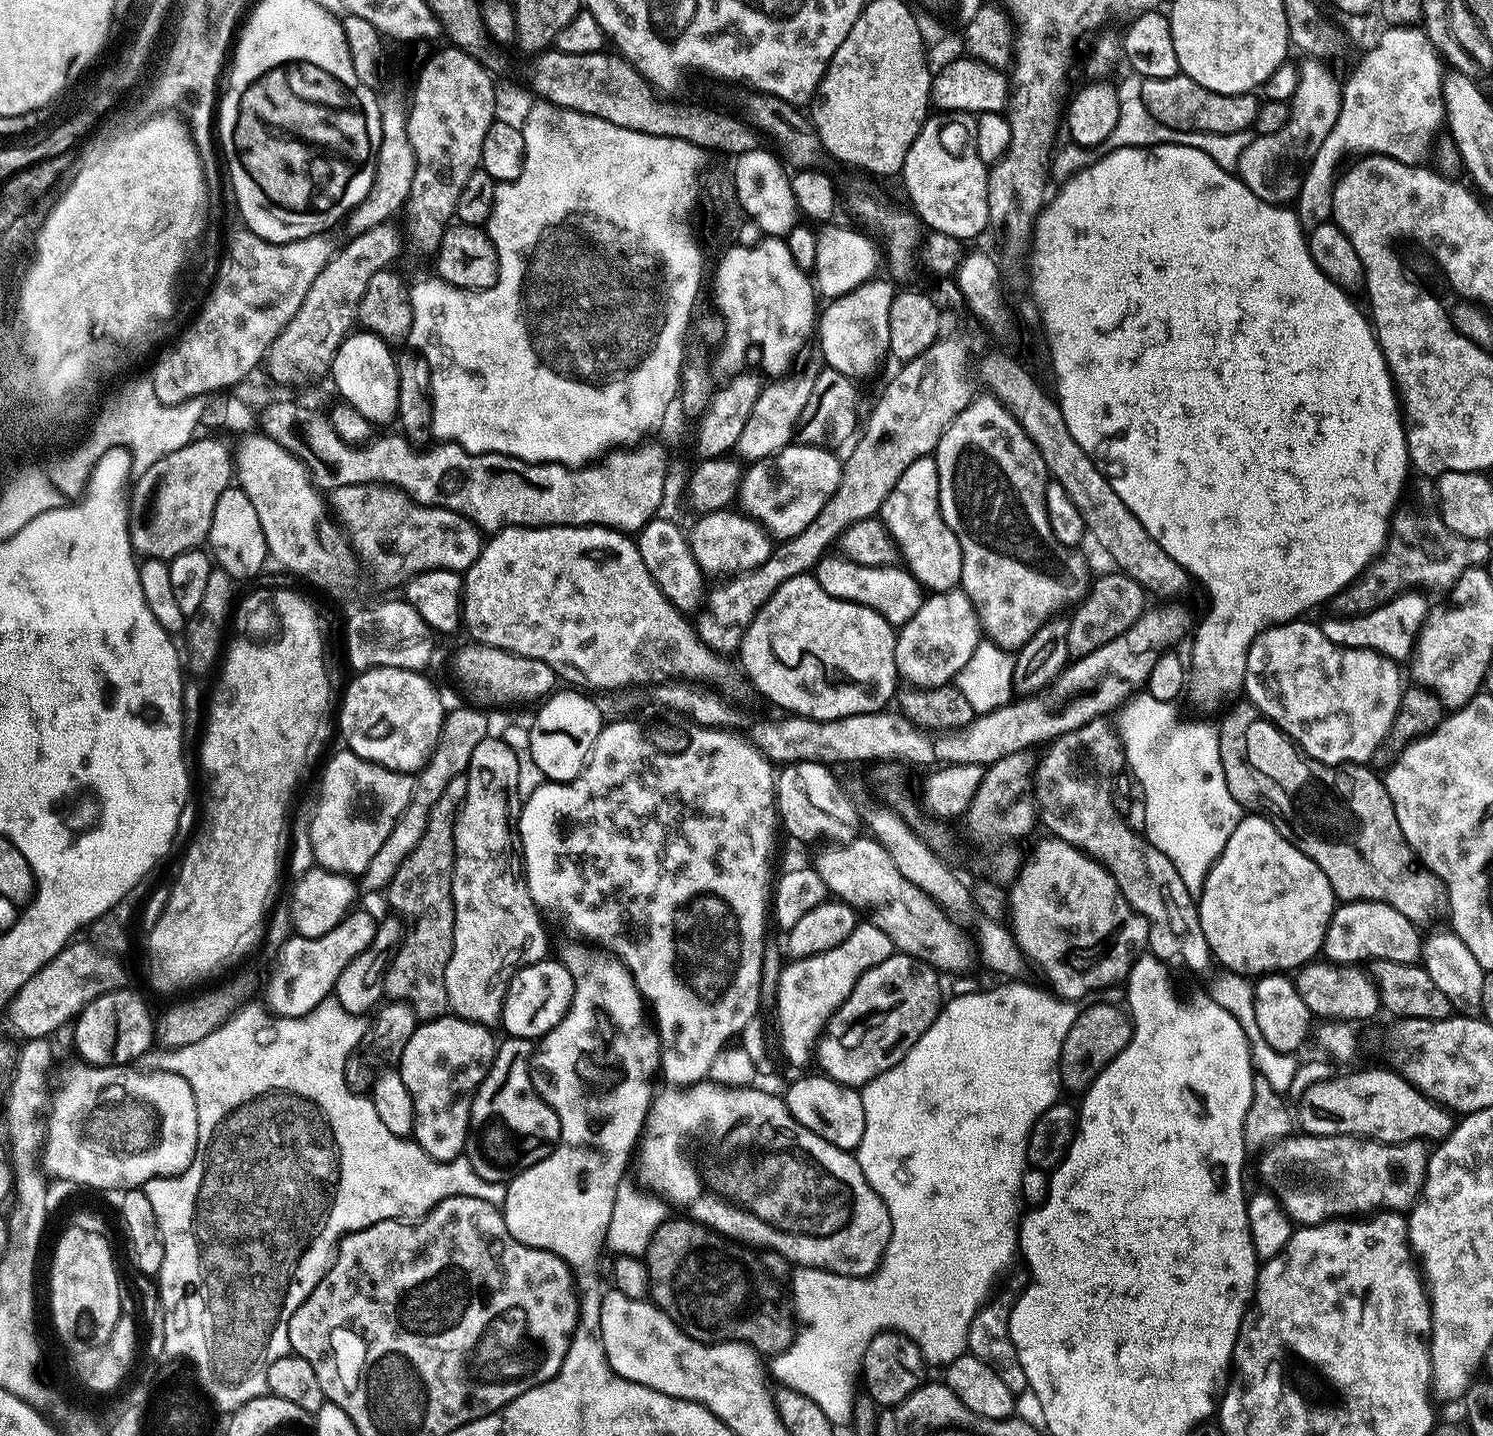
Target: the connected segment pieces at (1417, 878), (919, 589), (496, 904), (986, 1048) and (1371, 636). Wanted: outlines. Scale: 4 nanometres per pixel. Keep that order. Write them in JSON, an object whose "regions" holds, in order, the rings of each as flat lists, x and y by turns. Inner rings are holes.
{"regions":[[[1233,703,1228,713,1221,720,1218,720,1218,731,1220,734,1220,757,1222,758,1222,770,1226,774,1226,786,1230,786,1230,794,1234,794,1234,798,1240,803,1241,809,1245,813,1254,816,1264,816,1267,820,1272,821,1272,825,1278,830,1278,834,1282,834,1282,838,1286,838,1298,850,1302,850,1302,854,1306,854,1306,858,1310,858,1318,866,1318,870,1322,870,1322,874,1326,874,1326,878,1330,878,1330,886,1334,890,1337,901,1351,902,1353,900,1373,900,1374,902,1382,902,1394,906,1394,910,1398,910,1413,924,1423,925,1423,920,1432,912,1432,907,1436,904,1436,899,1441,899,1442,885,1433,872,1428,871,1423,864,1416,858,1412,847,1406,842,1406,838,1402,834,1402,826,1398,826,1398,814,1394,814,1394,802,1390,802,1390,794,1386,794,1386,786,1383,779,1371,767,1361,766,1358,764,1349,764,1347,766,1333,766,1331,764,1323,764,1317,760,1307,760,1302,755,1299,748,1276,727,1270,720,1263,718,1255,718,1256,720,1248,720,1248,712,1250,708,1247,703]],[[842,554,832,555,821,556,814,569,818,586,822,586,822,590,826,590,826,594,839,600,849,600,866,606,877,612,882,618,886,618,886,622,893,626,910,622,910,618,914,618,914,614,918,614,918,610,926,598,926,592,921,584,912,577,907,567,862,566,858,562,847,560]],[[489,734,482,742,478,742,478,747,474,750,474,755,470,757,470,766,466,773,468,789,464,792,464,805,460,808,460,813,456,816,456,825,451,825,451,832,454,834,454,870,452,871,452,897,454,898,454,946,450,954,450,962,446,962,446,994,448,995,448,1007,451,1015,460,1016,464,1020,469,1020,475,1024,487,1024,496,1026,501,1023,504,1014,504,999,508,993,510,982,519,968,525,968,527,964,533,964,545,959,548,952,548,936,544,933,542,913,536,907,534,898,530,898,528,883,524,877,524,861,518,851,517,841,514,839,514,809,518,804,518,758,514,758,514,750,506,746,503,738,497,738]],[[1000,982,997,988,988,988,985,992,968,992,965,996,954,997,949,1004,947,1001,934,1022,924,1031,922,1038,918,1038,918,1042,910,1046,902,1062,878,1074,878,1078,859,1089,862,1110,866,1114,866,1126,862,1130,862,1142,854,1149,854,1155,862,1166,862,1174,866,1174,866,1182,870,1182,870,1186,882,1198,892,1219,892,1237,886,1246,884,1257,880,1259,879,1268,870,1276,856,1276,856,1284,864,1284,860,1292,868,1292,868,1296,860,1296,860,1336,864,1336,865,1342,870,1343,879,1332,901,1332,914,1341,929,1365,947,1366,968,1352,968,1331,974,1314,989,1299,996,1275,1012,1259,1017,1259,1018,1221,1022,1216,1020,1187,1024,1184,1024,1168,1029,1167,1028,1136,1043,1112,1057,1103,1059,1096,1056,1095,1062,1092,1062,1042,1066,1042,1066,1034,1070,1034,1070,1026,1074,1026,1081,1009,1079,1003,1061,1000,1043,987,1040,989,1032,984,1016,983,1020,982],[988,1019,992,1019,992,1028,984,1021]],[[1409,590,1364,616,1355,616,1349,620,1328,618,1322,624,1326,638,1343,648,1369,648,1379,656,1389,656,1397,662,1407,661,1413,655,1416,639,1420,637,1420,629,1430,611,1430,604,1420,596,1423,595,1419,591]]]}

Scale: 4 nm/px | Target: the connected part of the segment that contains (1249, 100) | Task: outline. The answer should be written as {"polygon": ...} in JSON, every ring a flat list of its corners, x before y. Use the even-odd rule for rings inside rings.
{"polygon":[[1177,74,1174,78,1141,79,1138,91,1153,120,1179,132,1238,134,1238,130,1246,130,1255,125,1256,115,1262,103,1256,92,1218,94,1214,90,1206,90,1206,86,1198,86,1194,78,1183,74]]}

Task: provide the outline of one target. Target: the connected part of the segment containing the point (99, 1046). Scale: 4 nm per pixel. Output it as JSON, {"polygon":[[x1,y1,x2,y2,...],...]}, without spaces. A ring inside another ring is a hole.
{"polygon":[[125,986,116,989,115,992,107,992,98,998,94,998,86,1004,80,1011,79,1016,74,1021,72,1036,76,1039,76,1052,81,1056,83,1063,88,1066,105,1068,111,1064,121,1066,131,1065,139,1061,144,1053,149,1051,154,1044,154,1016,148,1013,148,1008,144,1005,144,1000,136,992,131,992,131,987]]}

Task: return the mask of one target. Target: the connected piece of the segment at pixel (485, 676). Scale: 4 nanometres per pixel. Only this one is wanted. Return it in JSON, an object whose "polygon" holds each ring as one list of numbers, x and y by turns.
{"polygon":[[475,642,462,649,456,656,456,670,461,678,484,692,489,692,496,700,541,701,552,695,558,684,558,677,546,662,519,656,501,648,491,648]]}

